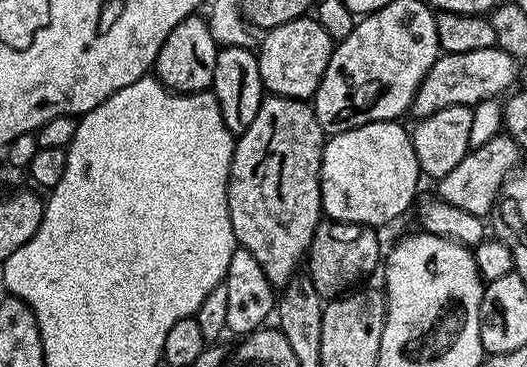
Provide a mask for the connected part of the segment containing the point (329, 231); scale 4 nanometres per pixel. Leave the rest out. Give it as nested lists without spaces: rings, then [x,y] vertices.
[[[323,220],[312,236],[307,255],[309,282],[323,300],[332,300],[358,287],[359,282],[380,267],[383,250],[374,227],[355,225],[353,222]]]

